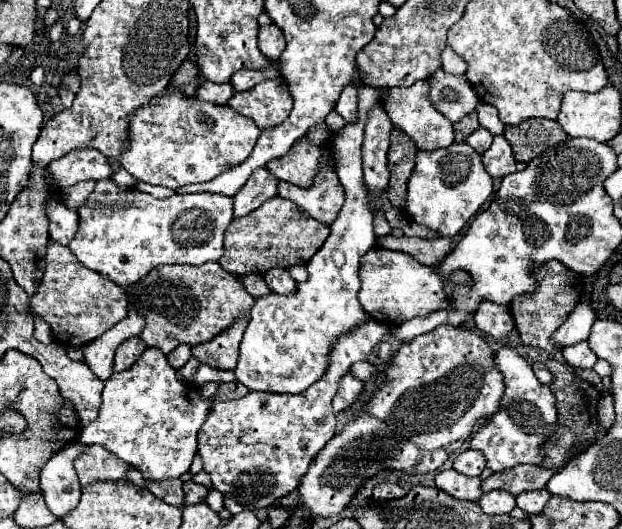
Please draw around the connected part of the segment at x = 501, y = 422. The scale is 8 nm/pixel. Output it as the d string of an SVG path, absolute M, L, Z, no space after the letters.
M504 346L496 352L494 358L506 382L502 406L494 416L488 418L488 422L472 436L468 444L486 456L488 468L494 472L510 470L518 464L540 466L544 462L542 446L556 432L556 398L548 386L538 382L532 366L516 352L516 348Z

